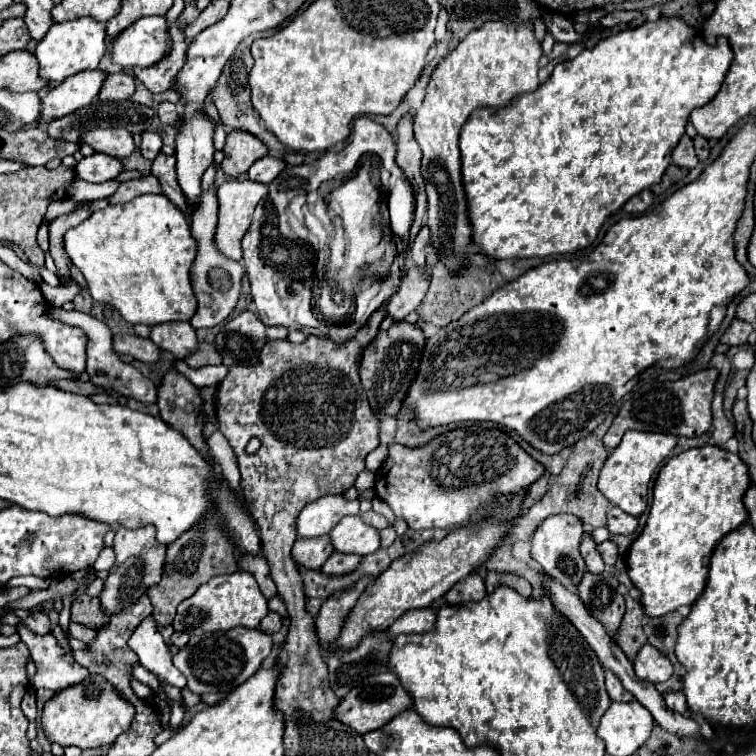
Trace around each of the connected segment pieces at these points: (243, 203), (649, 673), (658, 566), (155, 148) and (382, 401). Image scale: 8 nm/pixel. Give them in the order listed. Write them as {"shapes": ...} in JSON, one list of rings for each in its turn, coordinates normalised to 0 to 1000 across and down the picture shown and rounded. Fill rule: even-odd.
{"shapes":[[[[303,238],[287,249],[287,265],[290,265],[290,296],[284,307],[284,325],[292,336],[298,336],[306,344],[319,344],[321,328],[319,317],[321,310],[329,304],[329,296],[335,291],[335,278],[345,262],[351,262],[353,246],[335,241],[335,238]]],[[[851,854],[837,873],[840,878],[840,892],[853,899],[853,902],[880,902],[890,892],[890,881],[882,868],[877,868],[869,857],[864,854]]],[[[925,590],[890,603],[872,624],[864,667],[858,677],[858,688],[848,704],[848,709],[835,720],[829,735],[829,759],[840,778],[851,783],[848,799],[858,815],[877,815],[882,810],[896,807],[898,802],[917,802],[922,791],[933,780],[938,743],[948,725],[948,720],[970,701],[991,690],[991,680],[983,667],[983,653],[991,648],[993,632],[988,614],[964,595],[951,590]]],[[[192,175],[192,177],[189,177],[187,204],[189,204],[192,209],[205,212],[205,209],[208,209],[208,204],[213,201],[213,196],[216,196],[216,185],[213,185],[213,180],[210,180],[210,177],[205,177],[205,175]]],[[[528,426],[515,434],[515,439],[501,439],[499,447],[483,460],[478,471],[478,508],[488,526],[488,537],[496,548],[525,550],[541,521],[541,513],[554,492],[554,481],[562,463],[562,442],[552,429]]]]}

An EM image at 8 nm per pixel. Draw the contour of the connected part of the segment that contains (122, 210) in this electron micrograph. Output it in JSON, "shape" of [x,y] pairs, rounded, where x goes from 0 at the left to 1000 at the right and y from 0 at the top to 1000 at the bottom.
{"shape":[[[189,257],[173,267],[142,272],[134,280],[120,283],[104,299],[89,304],[86,333],[97,349],[110,360],[118,389],[123,397],[144,402],[173,429],[216,429],[229,423],[250,426],[261,413],[261,394],[253,373],[253,352],[261,339],[261,320],[253,310],[250,286],[239,283],[224,262],[216,257]]]}

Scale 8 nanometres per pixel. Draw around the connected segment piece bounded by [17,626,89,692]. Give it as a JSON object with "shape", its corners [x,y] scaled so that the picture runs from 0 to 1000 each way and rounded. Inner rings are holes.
{"shape":[[[28,828],[22,833],[49,881],[49,889],[41,897],[46,913],[65,910],[70,915],[81,915],[89,907],[99,907],[118,894],[118,889],[97,870],[97,865],[75,852],[70,839],[52,841]]]}

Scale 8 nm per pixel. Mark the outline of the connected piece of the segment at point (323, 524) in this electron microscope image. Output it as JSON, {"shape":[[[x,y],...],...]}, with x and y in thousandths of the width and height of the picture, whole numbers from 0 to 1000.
{"shape":[[[430,653],[398,675],[393,685],[393,704],[398,712],[435,706],[451,685],[467,680],[475,680],[475,661],[456,661],[448,653]]]}

